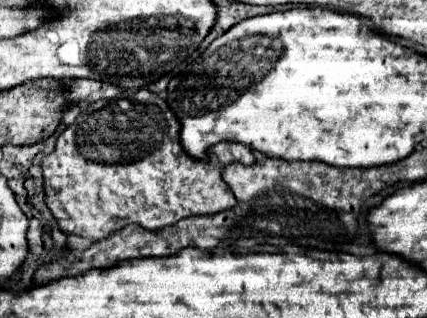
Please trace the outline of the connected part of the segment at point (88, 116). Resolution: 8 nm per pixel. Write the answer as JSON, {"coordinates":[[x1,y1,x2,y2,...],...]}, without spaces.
{"coordinates":[[138,89,138,91,128,91,124,93,120,99,114,99,114,101,88,101,86,107,82,107,82,113,78,117,78,121,68,127,56,141,56,149,44,157,42,161,42,173,44,173,44,197,46,197,46,205,48,209,52,211,52,215,56,217,58,221,58,227,62,233,66,235,80,235,80,237,90,237,94,241,100,241,100,239,106,239,110,237,114,231,120,231,126,223,138,223,140,227,144,227,146,231,156,231,156,229,162,229,162,227,168,227,168,225,174,225,178,223,180,219,184,217,192,217,192,215,212,215,212,213,218,213,218,211,224,211,226,207,232,207,236,205,236,199,230,191,230,187,224,183,222,179,222,167,226,163,232,163,232,161,238,161,238,163,246,163,246,165,252,165,254,163,254,155,252,151,246,147,246,145,240,145,240,143,232,143,232,141,222,141,214,147,208,149,206,153,206,159,194,159,190,157,182,145,180,145,180,123,176,119,176,115,170,111,168,103,164,97,148,91,148,89]]}

